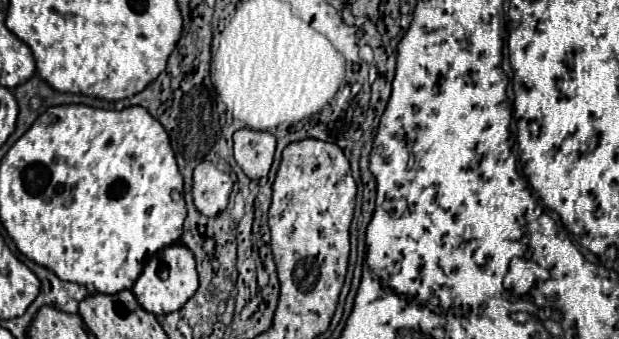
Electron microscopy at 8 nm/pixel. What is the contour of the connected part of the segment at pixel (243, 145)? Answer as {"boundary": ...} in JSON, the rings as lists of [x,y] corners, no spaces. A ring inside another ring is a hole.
{"boundary":[[[239,129],[233,135],[235,161],[249,179],[261,179],[269,173],[275,157],[275,137],[265,131]]]}

